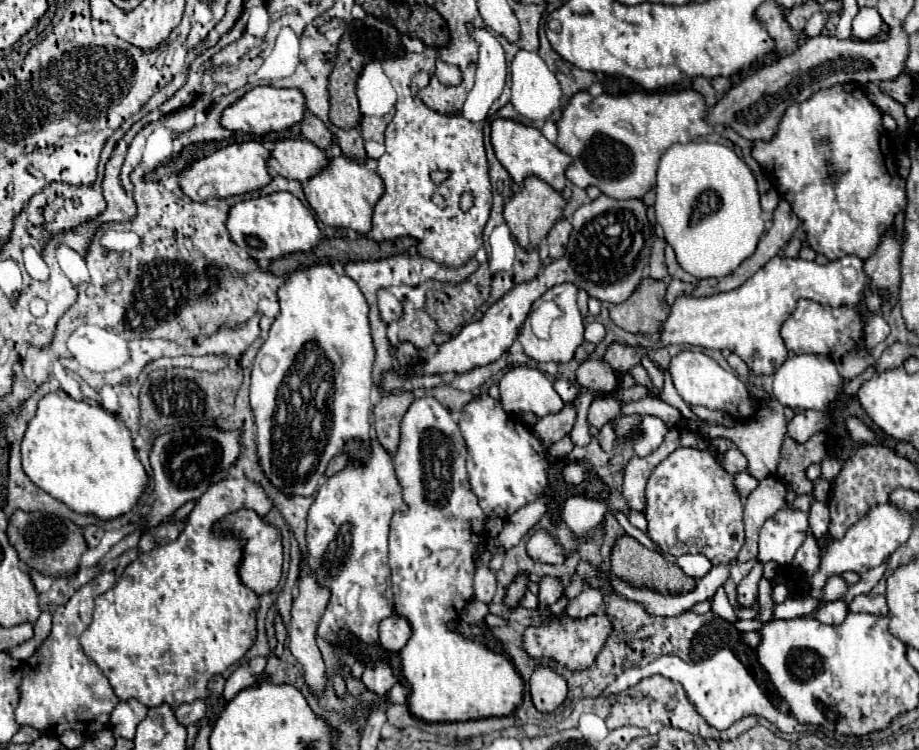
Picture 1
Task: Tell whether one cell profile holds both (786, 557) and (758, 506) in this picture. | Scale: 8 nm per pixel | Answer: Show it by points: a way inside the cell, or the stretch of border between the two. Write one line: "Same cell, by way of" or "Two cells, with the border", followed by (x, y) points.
Two cells, with the border (757, 559), (761, 527), (778, 510), (787, 507)

